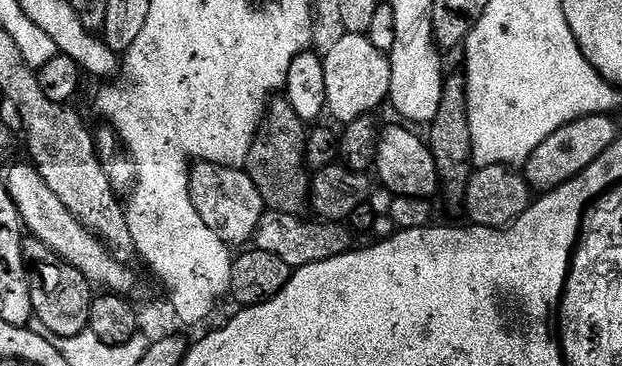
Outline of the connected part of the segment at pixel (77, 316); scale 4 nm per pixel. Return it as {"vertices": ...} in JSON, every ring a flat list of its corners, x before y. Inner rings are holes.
{"vertices":[[31,237,24,239,24,262,30,265,28,284,35,322,46,325,46,329,60,339,69,339,87,331,94,298,94,287,88,278,74,269,74,265,60,259,58,253,54,253,42,241]]}

